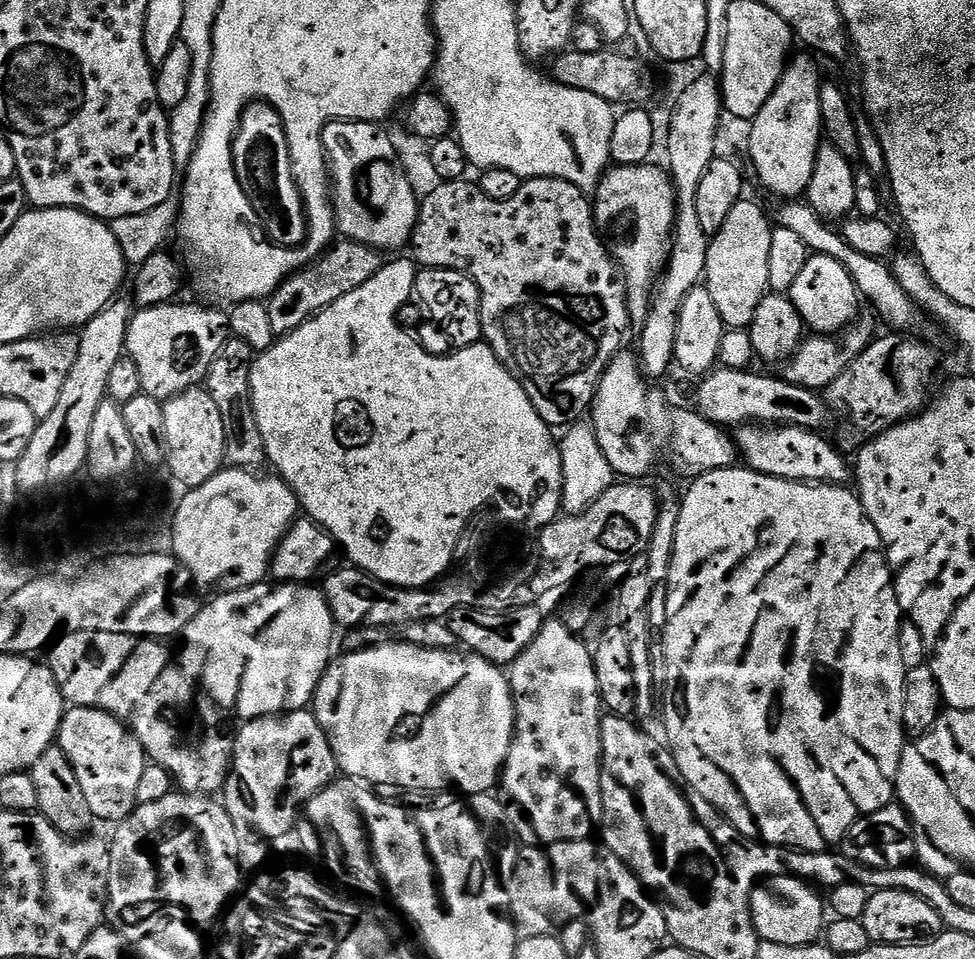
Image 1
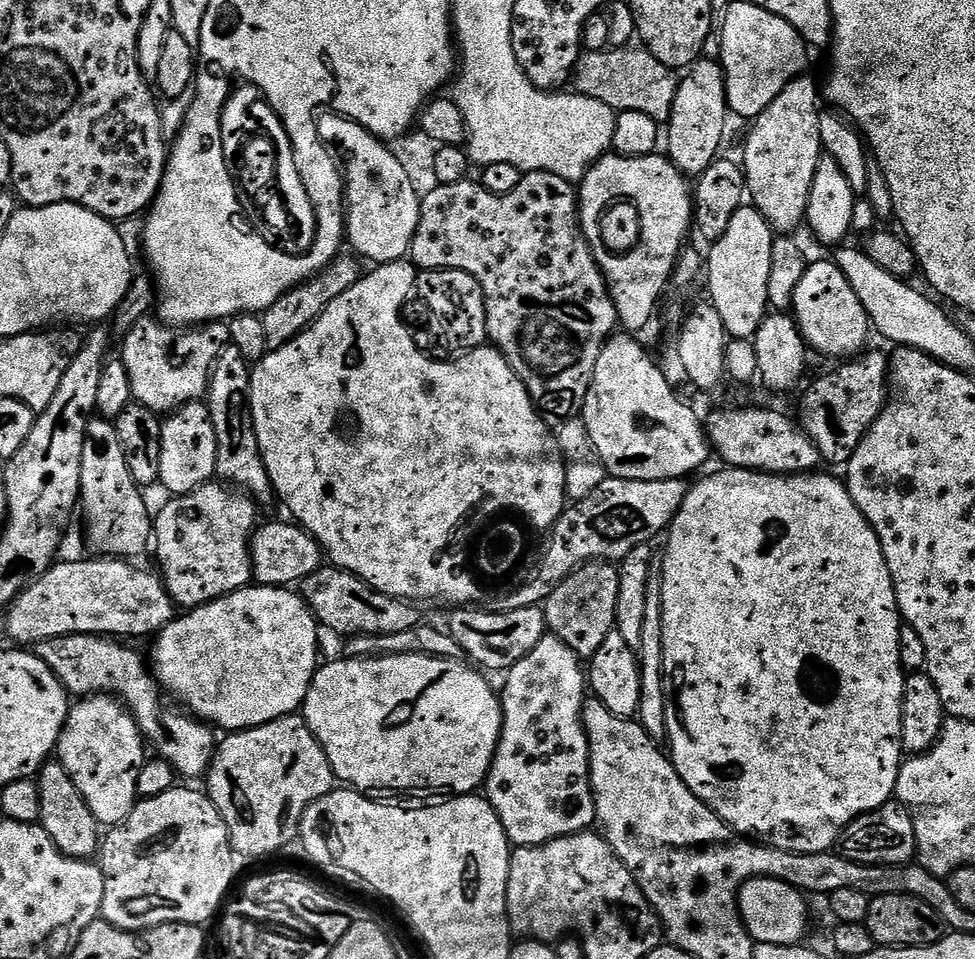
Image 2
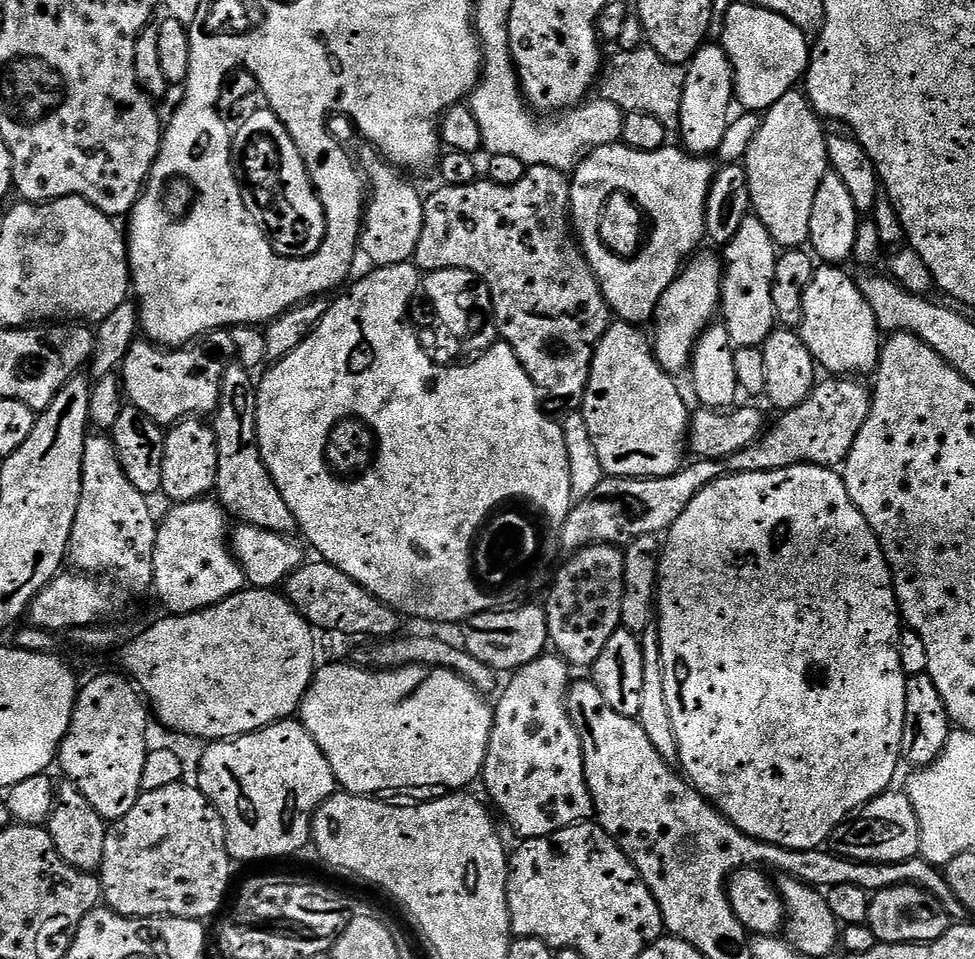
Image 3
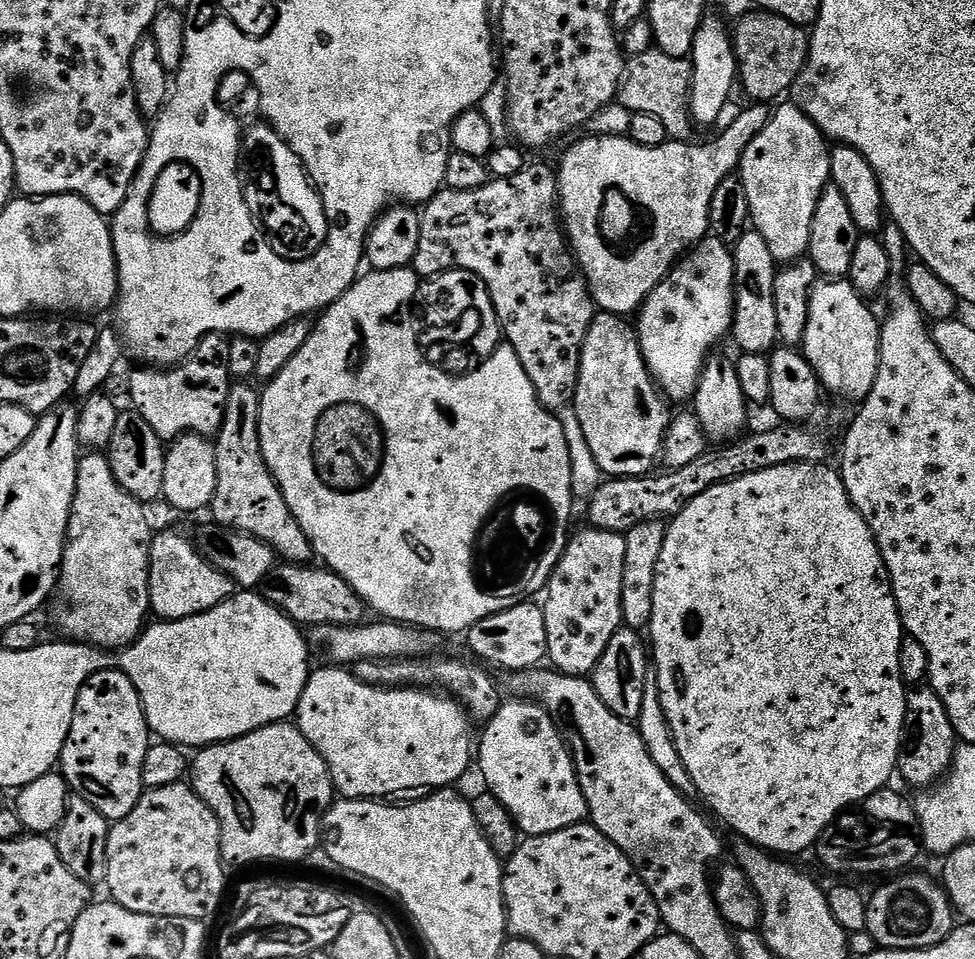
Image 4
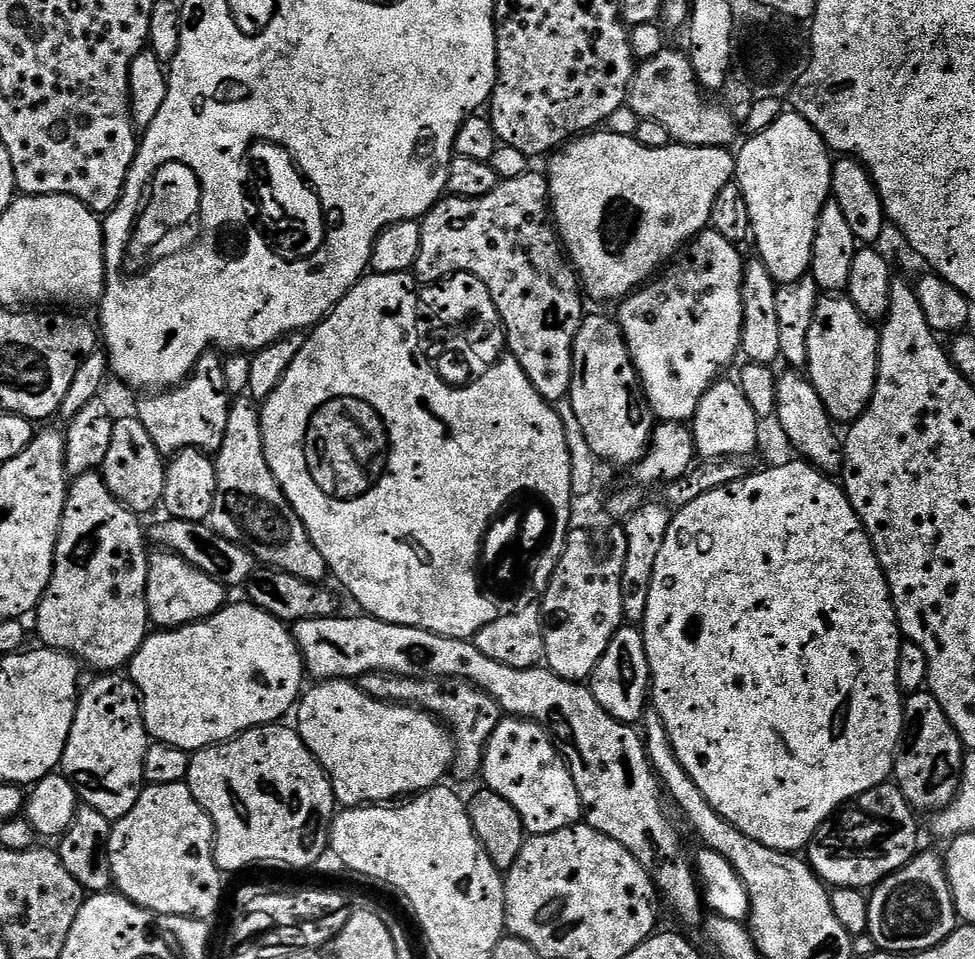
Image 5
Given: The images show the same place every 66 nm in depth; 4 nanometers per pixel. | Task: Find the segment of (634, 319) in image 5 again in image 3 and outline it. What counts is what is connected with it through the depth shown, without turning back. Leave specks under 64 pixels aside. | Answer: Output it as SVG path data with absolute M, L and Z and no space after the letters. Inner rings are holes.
M700 250L683 265L679 276L657 304L654 315L656 338L654 336L654 353L657 363L669 374L677 374L689 367L692 350L696 340L706 327L704 316L712 316L721 311L720 285L724 278L724 269L719 255Z

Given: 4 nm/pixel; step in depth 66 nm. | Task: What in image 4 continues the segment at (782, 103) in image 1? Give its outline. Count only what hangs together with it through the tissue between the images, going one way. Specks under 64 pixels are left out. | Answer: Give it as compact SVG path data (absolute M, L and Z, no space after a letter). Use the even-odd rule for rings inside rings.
M795 103L777 107L769 124L744 152L738 174L746 186L751 223L764 233L773 258L784 266L801 259L808 252L816 204L832 174L824 133Z

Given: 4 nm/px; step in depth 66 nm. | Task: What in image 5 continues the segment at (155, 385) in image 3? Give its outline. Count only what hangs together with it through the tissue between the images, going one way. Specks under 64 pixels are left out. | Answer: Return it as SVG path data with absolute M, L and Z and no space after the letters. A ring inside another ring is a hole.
M209 350L204 357L192 367L192 374L183 384L175 388L148 394L134 414L146 426L154 446L166 458L187 448L196 448L200 452L215 454L219 452L226 438L226 418L230 407L230 395L223 373L225 357L219 351Z

